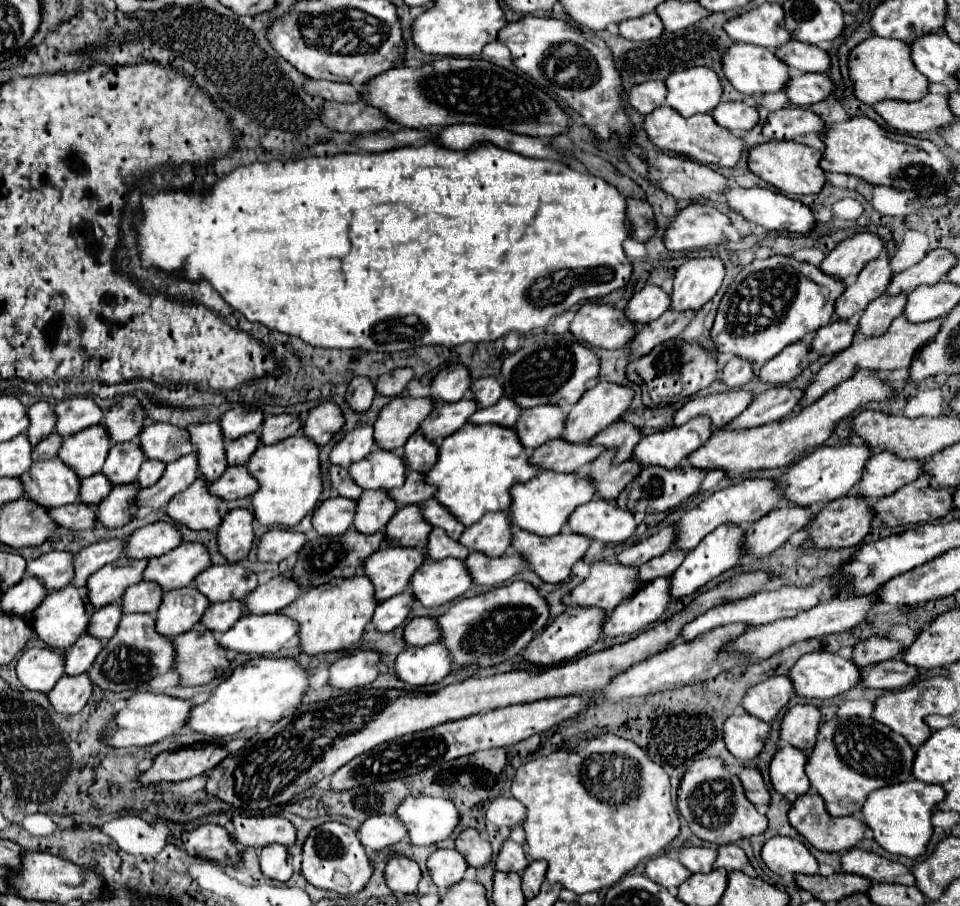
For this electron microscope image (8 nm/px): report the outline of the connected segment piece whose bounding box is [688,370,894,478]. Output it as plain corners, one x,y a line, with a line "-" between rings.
862,370
850,380
840,382
836,388
826,392
814,404
806,406
798,414
792,414
792,418
750,430
734,430
734,432
716,430
716,434
712,434
704,446
700,446
696,452
692,452
692,456
688,456
688,464
700,470
724,470
728,478
746,476
768,468
790,466
796,462
796,458
808,454
816,446
822,446
830,438
838,420
846,418
848,414
852,414
856,408
860,408
870,400
886,400
890,396
894,396
894,392
884,382
880,382
880,378
874,372

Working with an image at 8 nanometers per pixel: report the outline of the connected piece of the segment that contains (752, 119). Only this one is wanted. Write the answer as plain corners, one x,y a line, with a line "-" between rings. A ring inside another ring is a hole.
720,102
712,110
712,116
720,126
726,126
732,132
752,130
760,120
758,110
746,102

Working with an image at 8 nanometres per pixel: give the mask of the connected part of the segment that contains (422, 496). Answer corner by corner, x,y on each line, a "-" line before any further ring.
406,472
404,486
394,488
392,492
388,492
388,498
398,502
400,506
410,506
410,504
426,502
428,498
432,498
434,492
436,492
436,488
432,488
432,486
428,486
424,482
424,474
420,474
420,472

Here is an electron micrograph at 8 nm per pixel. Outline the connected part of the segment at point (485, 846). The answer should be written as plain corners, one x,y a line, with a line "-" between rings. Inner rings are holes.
468,828
458,836
456,850
466,858
468,866
472,868
484,868
486,864
490,864
492,858
490,842
474,828

